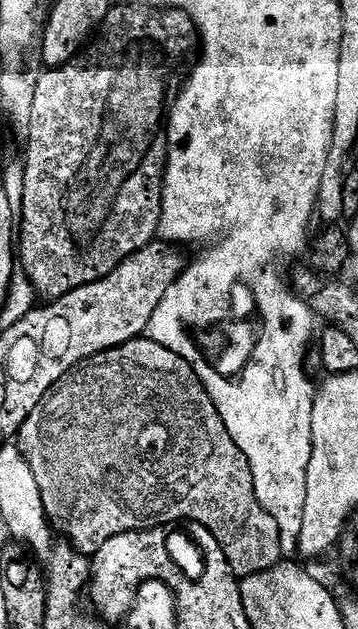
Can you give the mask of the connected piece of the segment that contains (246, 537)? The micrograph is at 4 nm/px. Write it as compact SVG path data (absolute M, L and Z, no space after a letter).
M140 337L133 339L121 348L123 356L120 359L107 357L102 361L92 362L82 369L76 370L62 385L56 386L48 394L41 410L34 417L27 420L21 428L21 448L27 464L33 469L33 477L37 477L37 489L41 489L39 498L45 505L45 513L48 520L56 528L64 531L70 544L84 555L94 556L96 551L102 549L110 538L117 537L118 534L129 533L130 531L147 531L151 528L166 528L169 523L183 523L186 519L199 521L208 536L215 538L219 542L219 547L223 550L222 558L229 567L235 570L236 576L246 577L256 575L262 571L273 569L277 564L284 562L283 547L285 541L277 529L277 523L271 523L271 519L263 519L264 511L259 511L260 507L255 507L255 495L251 495L251 475L247 475L247 467L239 463L243 455L231 447L231 439L223 435L223 427L219 427L221 415L215 415L217 407L211 407L213 403L207 403L209 393L203 395L204 391L199 391L202 381L195 383L197 373L191 375L193 371L187 371L189 361L177 357L165 345L157 345L152 339Z

